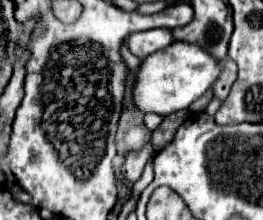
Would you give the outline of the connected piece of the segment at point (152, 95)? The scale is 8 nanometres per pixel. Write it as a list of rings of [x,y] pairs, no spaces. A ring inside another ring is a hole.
[[[174,41],[168,45],[168,49],[160,49],[158,53],[142,59],[132,89],[134,107],[142,113],[156,113],[162,117],[180,109],[188,109],[190,103],[194,103],[200,95],[206,93],[208,87],[214,85],[220,71],[222,65],[218,61],[214,63],[214,57],[210,57],[206,51],[196,49],[196,45],[188,45],[184,41]]]

